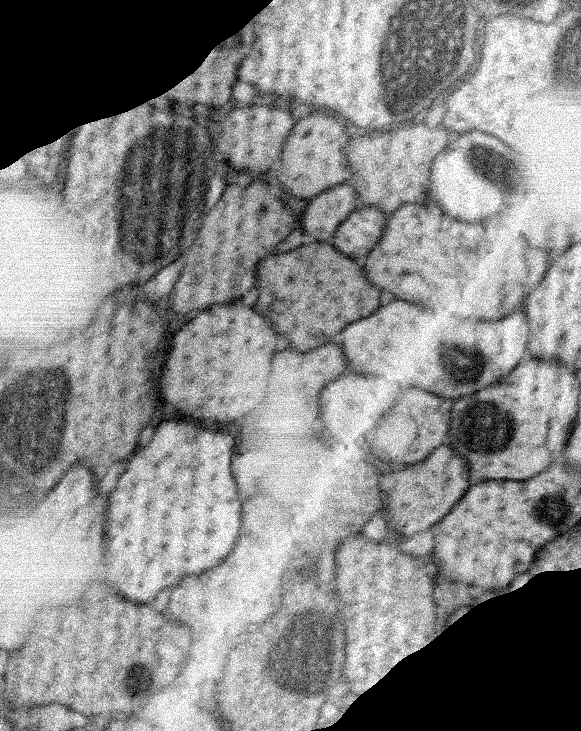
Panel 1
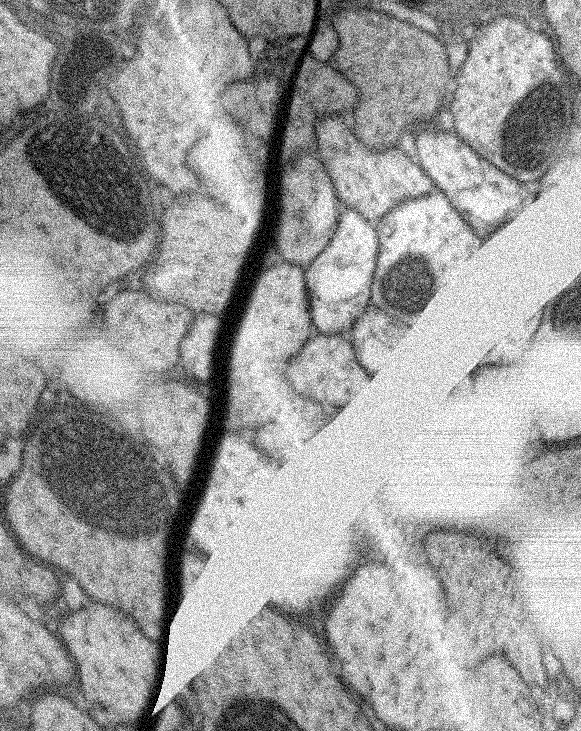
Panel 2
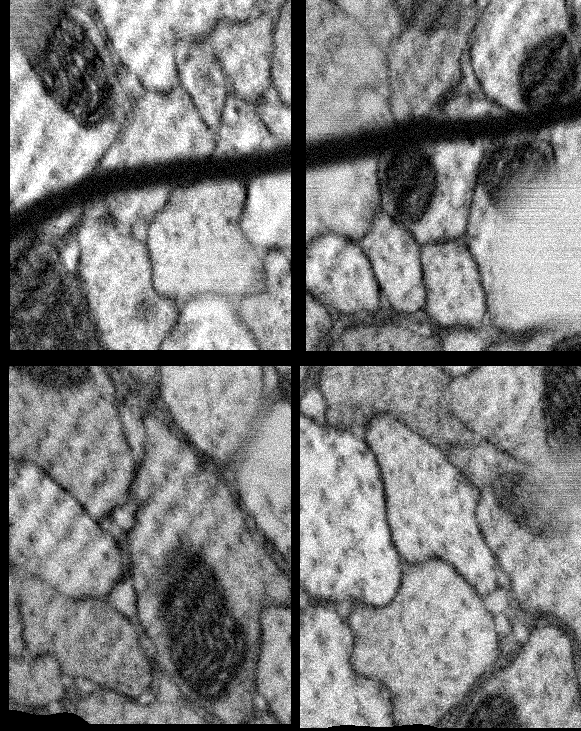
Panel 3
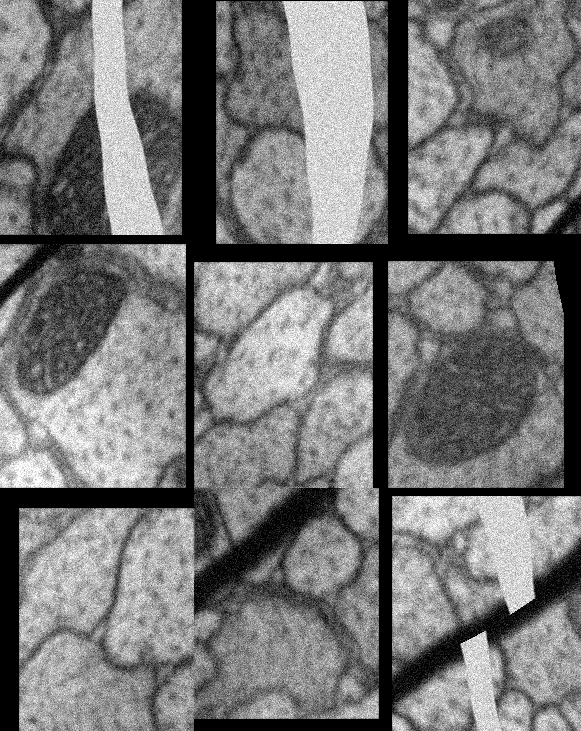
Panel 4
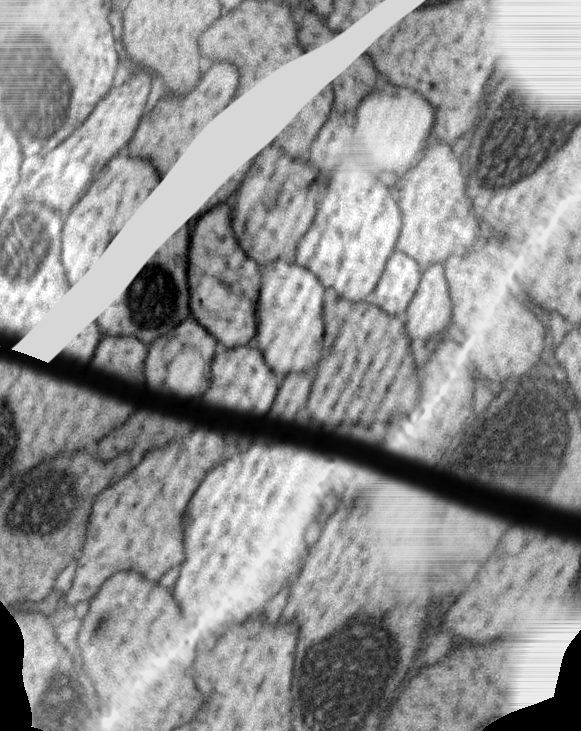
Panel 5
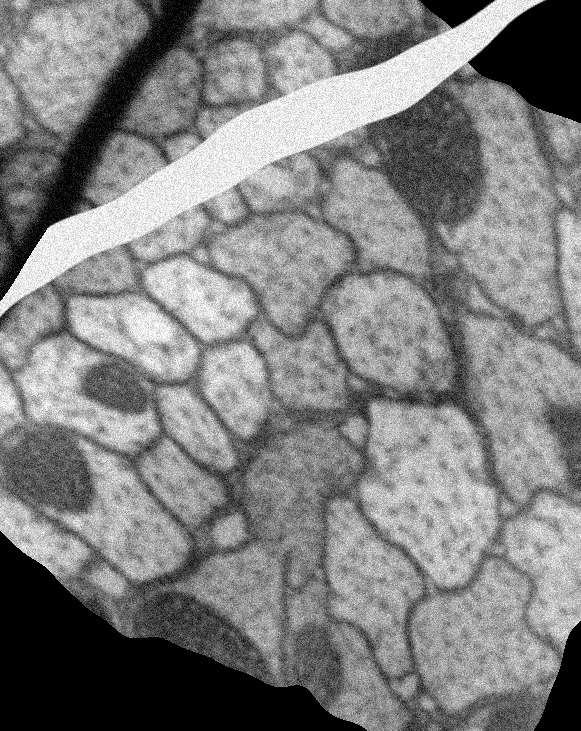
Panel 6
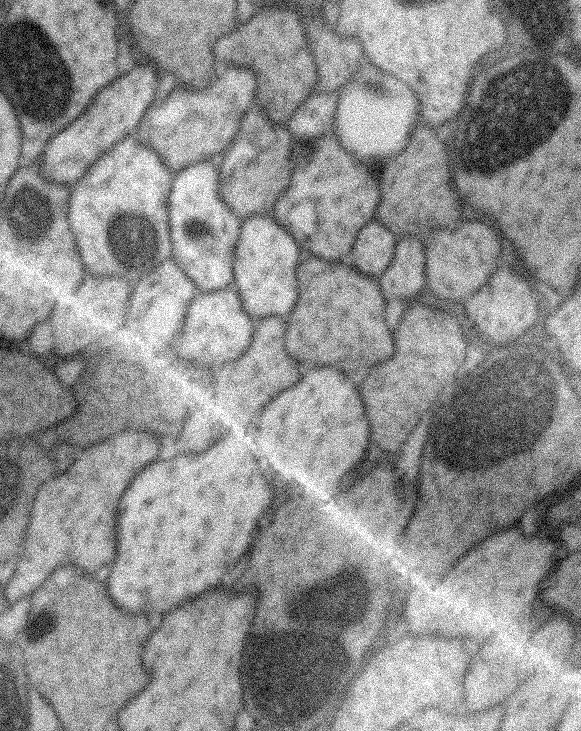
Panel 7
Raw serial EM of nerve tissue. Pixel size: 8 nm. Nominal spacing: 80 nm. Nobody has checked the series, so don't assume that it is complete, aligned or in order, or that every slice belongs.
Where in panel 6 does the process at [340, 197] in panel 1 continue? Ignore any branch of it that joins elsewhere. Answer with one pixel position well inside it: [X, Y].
[284, 180]

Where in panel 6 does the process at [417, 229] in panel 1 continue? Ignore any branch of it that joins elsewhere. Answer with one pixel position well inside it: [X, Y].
[123, 178]

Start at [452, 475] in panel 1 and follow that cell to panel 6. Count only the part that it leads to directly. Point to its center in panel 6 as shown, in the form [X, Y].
[192, 493]

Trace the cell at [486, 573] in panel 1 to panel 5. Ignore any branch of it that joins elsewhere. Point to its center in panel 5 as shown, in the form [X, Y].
[19, 319]

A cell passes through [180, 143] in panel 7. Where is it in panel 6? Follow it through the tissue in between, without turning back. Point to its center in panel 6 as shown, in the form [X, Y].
[34, 308]

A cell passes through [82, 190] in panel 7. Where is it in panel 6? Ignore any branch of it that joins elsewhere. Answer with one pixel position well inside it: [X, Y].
[71, 385]

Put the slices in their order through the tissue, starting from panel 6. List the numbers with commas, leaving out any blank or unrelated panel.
6, 3, 4, 2, 5, 7, 1

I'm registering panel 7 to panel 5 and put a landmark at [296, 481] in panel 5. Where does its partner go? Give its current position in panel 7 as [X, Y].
[226, 490]

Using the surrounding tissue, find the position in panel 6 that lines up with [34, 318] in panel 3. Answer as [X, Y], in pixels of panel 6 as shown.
[430, 152]

